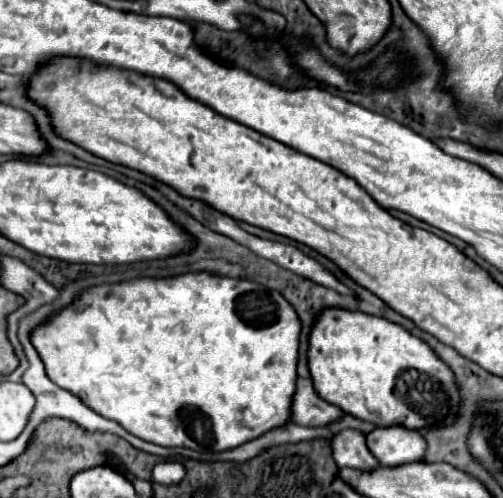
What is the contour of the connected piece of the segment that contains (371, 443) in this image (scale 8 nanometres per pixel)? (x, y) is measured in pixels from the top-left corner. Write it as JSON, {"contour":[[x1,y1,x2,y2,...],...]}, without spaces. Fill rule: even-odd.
{"contour":[[387,426,367,434,367,448,383,466,401,466,425,456,425,440,417,430]]}

